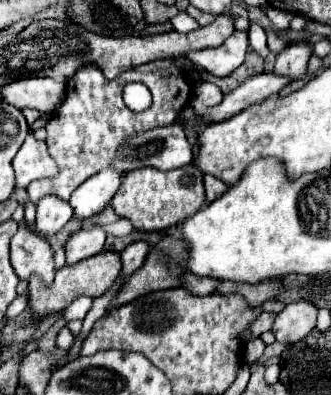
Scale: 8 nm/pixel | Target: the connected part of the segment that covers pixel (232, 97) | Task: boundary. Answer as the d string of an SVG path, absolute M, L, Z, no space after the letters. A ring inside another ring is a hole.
M274 72L257 74L253 78L249 78L247 82L243 82L237 90L233 90L231 94L227 94L223 98L223 102L217 108L211 108L205 118L201 118L203 122L215 122L215 120L223 120L229 116L235 116L237 112L245 110L251 104L257 104L273 94L277 94L284 86L295 79L276 75Z

